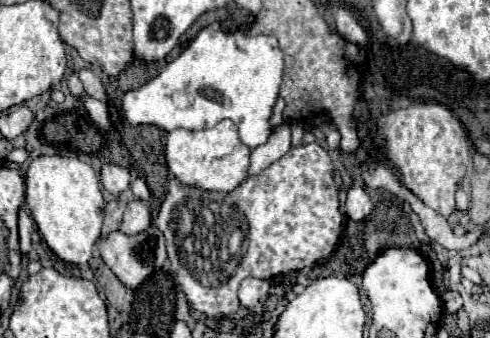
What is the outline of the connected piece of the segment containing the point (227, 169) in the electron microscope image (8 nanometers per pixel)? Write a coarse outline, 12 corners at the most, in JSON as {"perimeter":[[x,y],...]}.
{"perimeter":[[229,119],[167,133],[169,171],[185,185],[233,191],[251,149]]}

